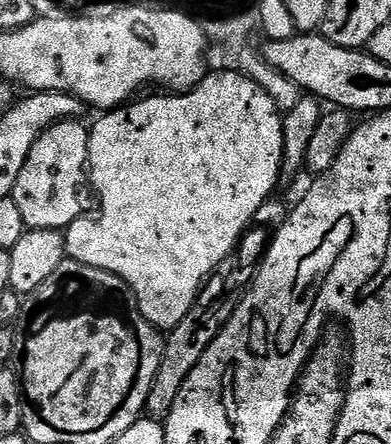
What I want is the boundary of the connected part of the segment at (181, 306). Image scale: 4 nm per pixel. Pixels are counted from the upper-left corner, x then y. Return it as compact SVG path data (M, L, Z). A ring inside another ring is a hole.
M229 71L230 73L214 73L202 78L202 82L195 88L189 91L179 92L177 95L166 95L170 97L150 97L147 101L135 100L133 103L127 103L119 108L111 109L103 112L102 117L95 125L89 126L90 130L90 163L88 166L88 181L94 189L98 192L98 201L102 204L102 214L99 217L89 217L89 215L83 215L77 217L73 223L67 227L64 231L66 234L66 256L69 260L79 261L84 263L88 267L96 267L102 269L105 273L111 273L112 275L119 276L120 279L124 279L127 283L127 287L130 289L131 294L135 301L138 302L138 309L145 311L146 318L148 318L149 325L154 326L159 331L169 331L177 327L180 323L180 319L184 319L184 315L188 315L188 311L194 306L194 301L198 297L198 292L202 290L202 286L206 284L211 273L217 270L218 266L223 264L235 252L234 249L238 245L238 240L242 237L242 232L250 225L250 220L257 215L262 209L262 204L270 197L270 192L277 187L278 181L282 177L282 155L286 152L286 132L282 126L282 118L284 116L283 110L278 108L278 104L272 99L272 95L268 95L268 91L264 91L264 87L257 85L252 79L248 79L244 74L237 71Z

